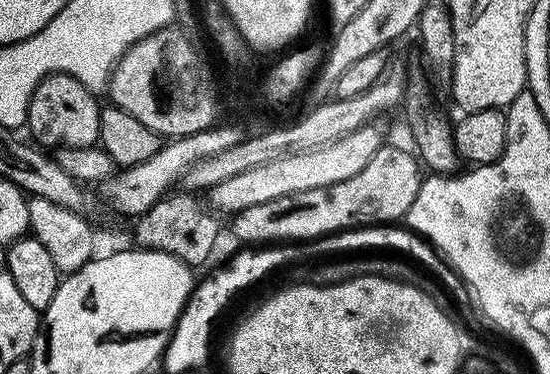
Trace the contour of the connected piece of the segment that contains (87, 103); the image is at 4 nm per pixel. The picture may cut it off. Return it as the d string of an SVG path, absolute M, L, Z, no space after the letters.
M50 75L37 85L33 97L27 106L26 130L31 130L30 138L36 144L47 149L61 147L94 147L99 142L99 113L101 103L98 103L96 92L89 90L81 81L71 75Z

